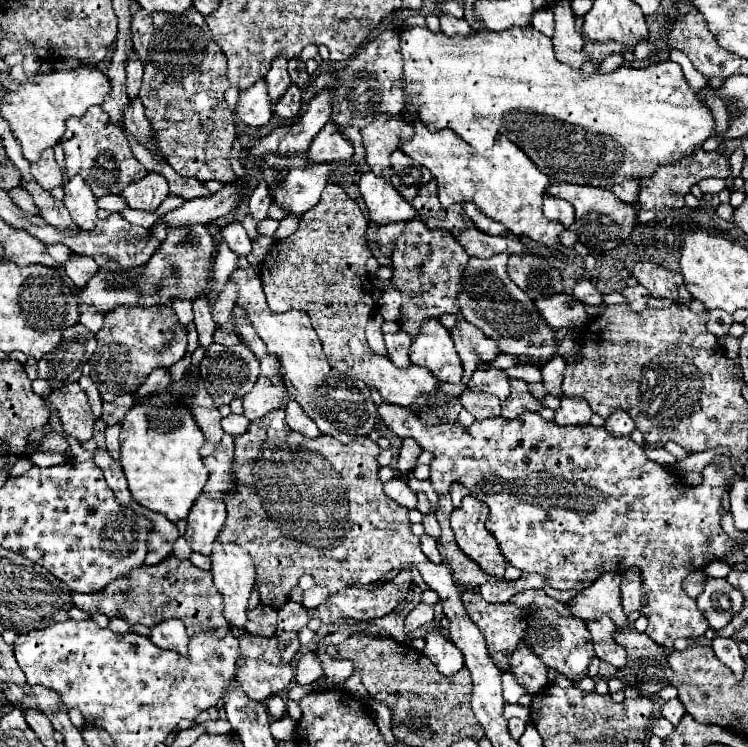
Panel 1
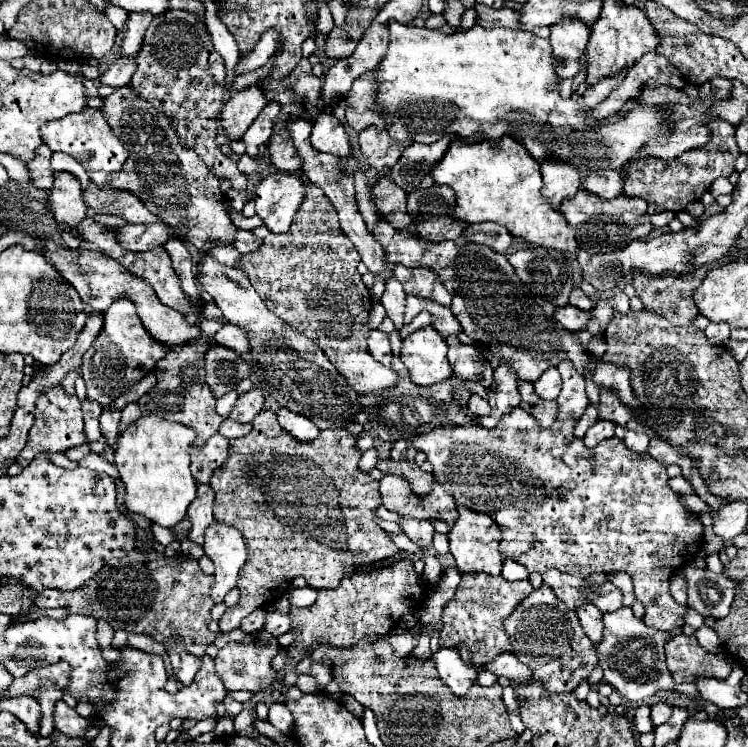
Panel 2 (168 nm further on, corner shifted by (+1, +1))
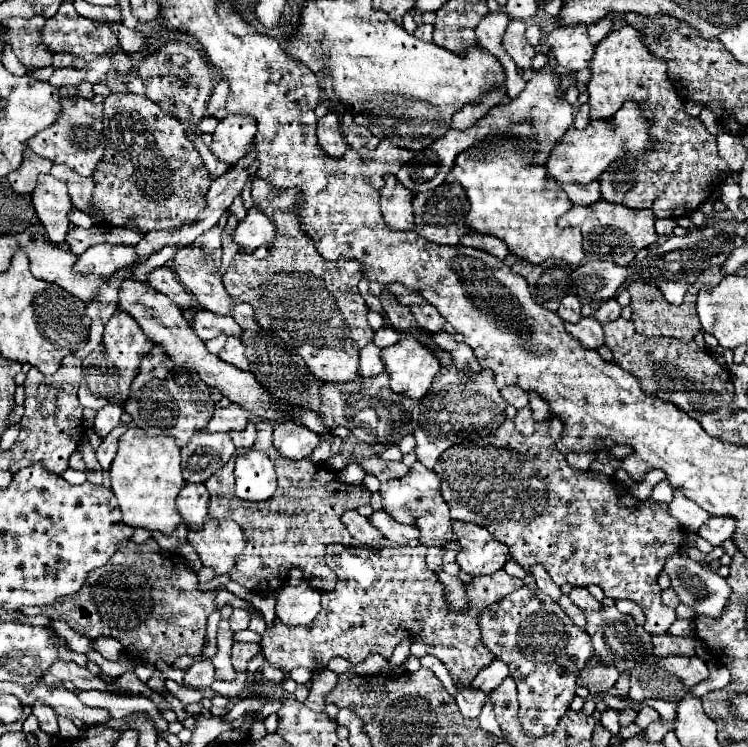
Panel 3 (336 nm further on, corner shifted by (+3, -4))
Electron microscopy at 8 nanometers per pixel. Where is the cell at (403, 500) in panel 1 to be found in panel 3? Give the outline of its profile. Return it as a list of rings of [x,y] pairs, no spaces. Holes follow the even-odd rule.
[[[413,463],[409,473],[401,479],[393,479],[393,481],[385,481],[381,483],[381,501],[383,501],[383,509],[397,521],[403,525],[415,525],[421,535],[421,543],[427,547],[443,547],[449,541],[455,541],[455,533],[451,529],[451,517],[449,517],[449,507],[445,503],[445,499],[441,497],[439,491],[439,477],[435,471],[427,469],[423,463]]]

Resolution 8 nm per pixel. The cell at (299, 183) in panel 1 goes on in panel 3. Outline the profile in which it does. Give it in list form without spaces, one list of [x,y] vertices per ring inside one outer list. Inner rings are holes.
[[[251,207],[247,211],[245,221],[241,221],[231,235],[233,243],[239,245],[243,253],[253,253],[263,243],[273,243],[275,239],[275,225],[271,225],[271,219],[263,215],[257,207]]]

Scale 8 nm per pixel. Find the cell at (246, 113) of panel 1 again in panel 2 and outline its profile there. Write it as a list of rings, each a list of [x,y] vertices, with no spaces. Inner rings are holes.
[[[249,86],[235,92],[221,110],[221,126],[225,134],[233,140],[239,140],[251,126],[251,122],[259,116],[265,104],[267,98],[261,86]]]

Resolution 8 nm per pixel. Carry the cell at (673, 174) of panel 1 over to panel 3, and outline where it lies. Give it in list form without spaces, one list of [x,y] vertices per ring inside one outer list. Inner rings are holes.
[[[625,25],[611,31],[595,49],[591,59],[589,89],[589,119],[613,119],[623,103],[633,101],[647,117],[651,145],[641,157],[623,155],[615,159],[601,175],[601,199],[619,203],[631,209],[653,209],[655,217],[689,217],[705,203],[729,175],[725,159],[717,153],[717,139],[707,133],[703,123],[685,113],[685,105],[675,93],[667,77],[667,65],[649,55],[639,33]]]

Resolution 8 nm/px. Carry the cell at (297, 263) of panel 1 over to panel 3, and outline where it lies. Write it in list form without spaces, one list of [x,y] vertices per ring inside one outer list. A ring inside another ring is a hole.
[[[255,179],[255,181],[253,181],[251,197],[253,197],[255,207],[259,207],[259,209],[275,223],[277,235],[275,235],[275,243],[273,243],[273,247],[271,247],[271,251],[269,251],[269,255],[267,255],[265,259],[253,259],[253,255],[235,255],[235,257],[233,257],[233,261],[231,261],[231,265],[229,265],[227,273],[225,273],[225,291],[227,291],[227,295],[231,295],[231,299],[235,299],[235,301],[245,301],[245,303],[249,303],[249,305],[253,307],[253,317],[255,317],[255,321],[259,323],[259,327],[265,329],[265,331],[269,331],[269,333],[273,333],[273,335],[277,335],[277,337],[283,339],[289,347],[293,347],[293,349],[303,357],[305,367],[309,369],[309,373],[313,373],[317,379],[323,379],[323,381],[353,381],[353,379],[357,377],[359,351],[361,351],[367,343],[371,343],[371,341],[373,341],[373,335],[375,335],[373,329],[371,329],[369,323],[367,323],[367,305],[365,305],[365,301],[363,301],[363,297],[361,297],[361,293],[359,293],[359,289],[357,289],[357,283],[361,281],[361,267],[359,267],[359,263],[355,263],[355,259],[325,261],[325,259],[315,251],[315,245],[311,243],[311,239],[307,239],[307,237],[303,235],[303,231],[301,231],[301,227],[299,227],[299,219],[297,219],[297,215],[295,215],[295,209],[299,207],[299,193],[297,193],[297,189],[291,189],[291,191],[271,191],[271,189],[267,187],[267,183]]]

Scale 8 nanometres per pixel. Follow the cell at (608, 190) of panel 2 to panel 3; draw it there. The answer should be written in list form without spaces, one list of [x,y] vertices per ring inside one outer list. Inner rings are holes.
[[[593,181],[591,185],[561,185],[561,189],[567,193],[567,197],[573,201],[573,205],[589,205],[599,201],[599,183]]]

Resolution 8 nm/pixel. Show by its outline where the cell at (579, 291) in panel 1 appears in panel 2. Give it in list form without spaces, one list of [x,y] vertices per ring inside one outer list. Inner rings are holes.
[[[575,288],[575,290],[571,292],[571,296],[569,296],[569,304],[579,306],[579,308],[583,308],[583,310],[591,310],[591,308],[593,308],[593,300],[591,300],[581,288]]]

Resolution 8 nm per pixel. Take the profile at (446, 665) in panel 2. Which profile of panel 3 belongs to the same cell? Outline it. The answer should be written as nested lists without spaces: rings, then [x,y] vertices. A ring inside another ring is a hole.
[[[467,687],[457,693],[455,701],[457,701],[463,717],[475,719],[475,717],[479,717],[483,705],[487,703],[487,695],[483,695],[483,691],[471,691],[471,687]]]

